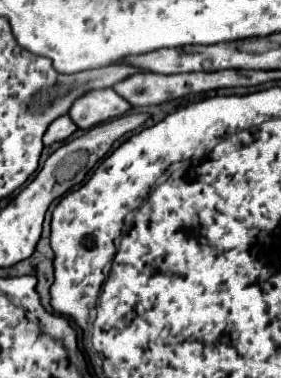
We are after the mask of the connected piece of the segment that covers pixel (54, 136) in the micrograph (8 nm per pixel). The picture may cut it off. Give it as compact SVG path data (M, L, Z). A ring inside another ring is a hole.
M61 115L57 117L51 127L47 127L45 135L43 135L43 143L45 145L53 145L53 143L63 143L65 139L69 139L73 133L77 131L77 125L71 121L69 115Z

